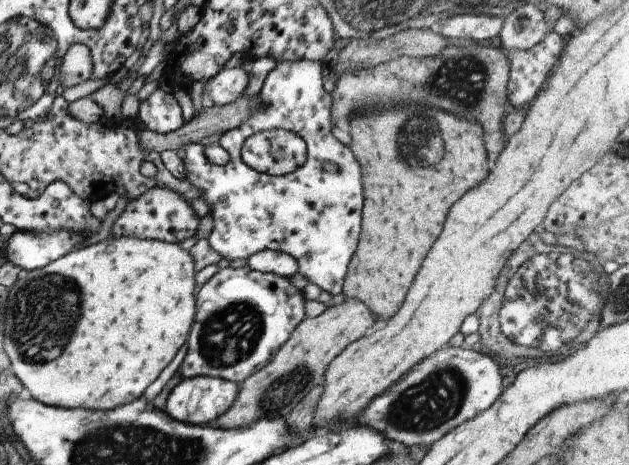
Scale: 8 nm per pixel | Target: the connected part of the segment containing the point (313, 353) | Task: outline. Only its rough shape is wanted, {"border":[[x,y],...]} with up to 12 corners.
{"border":[[353,297],[306,316],[213,426],[285,418],[379,318]]}

